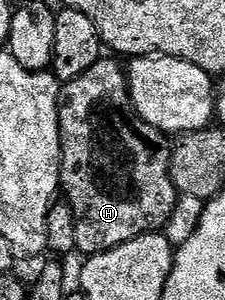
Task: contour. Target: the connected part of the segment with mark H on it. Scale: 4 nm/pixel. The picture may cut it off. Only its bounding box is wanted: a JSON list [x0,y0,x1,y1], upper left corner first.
[58,56,179,256]

